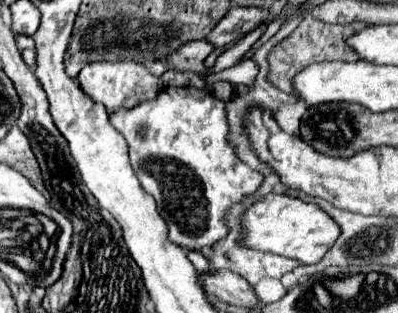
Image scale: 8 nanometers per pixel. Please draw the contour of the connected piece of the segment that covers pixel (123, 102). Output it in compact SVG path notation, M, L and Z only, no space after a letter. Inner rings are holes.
M107 61L89 63L81 69L81 73L77 75L77 81L87 97L91 97L95 103L105 105L109 115L115 113L117 109L129 109L129 107L135 107L143 101L151 101L163 89L163 81L159 77L151 75L145 65L135 65L131 61L125 61L125 63L107 63Z

